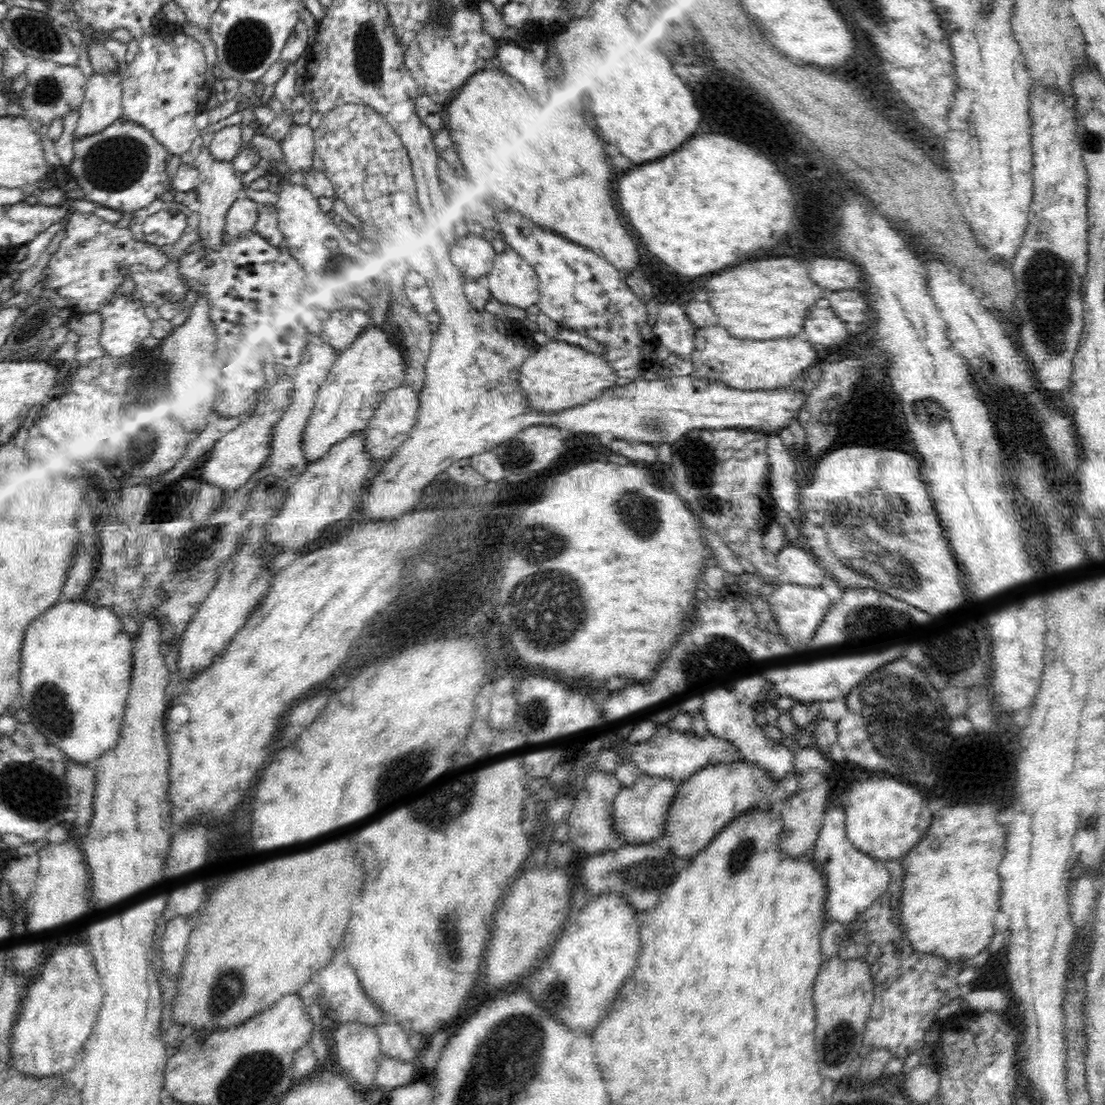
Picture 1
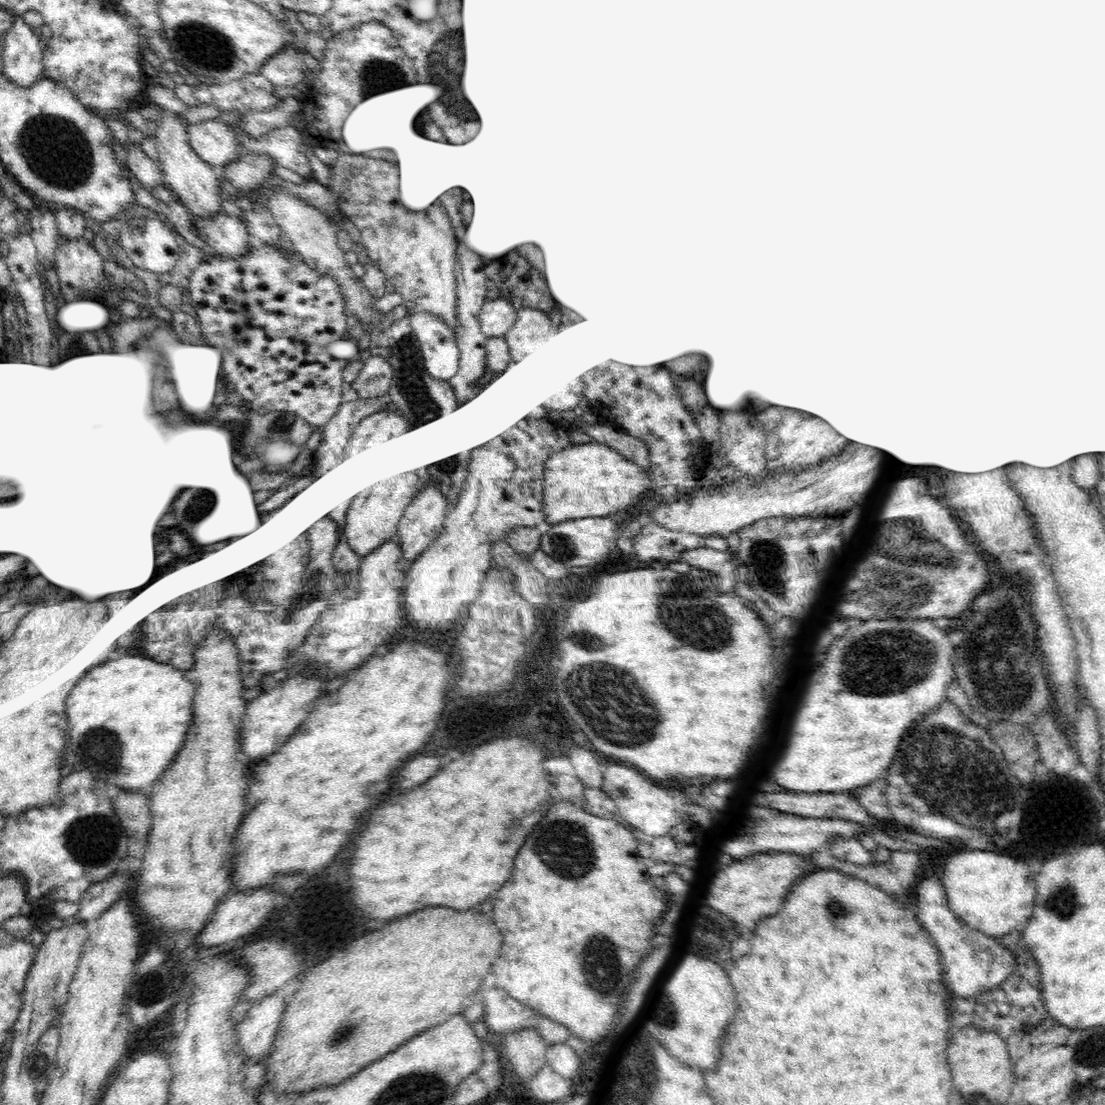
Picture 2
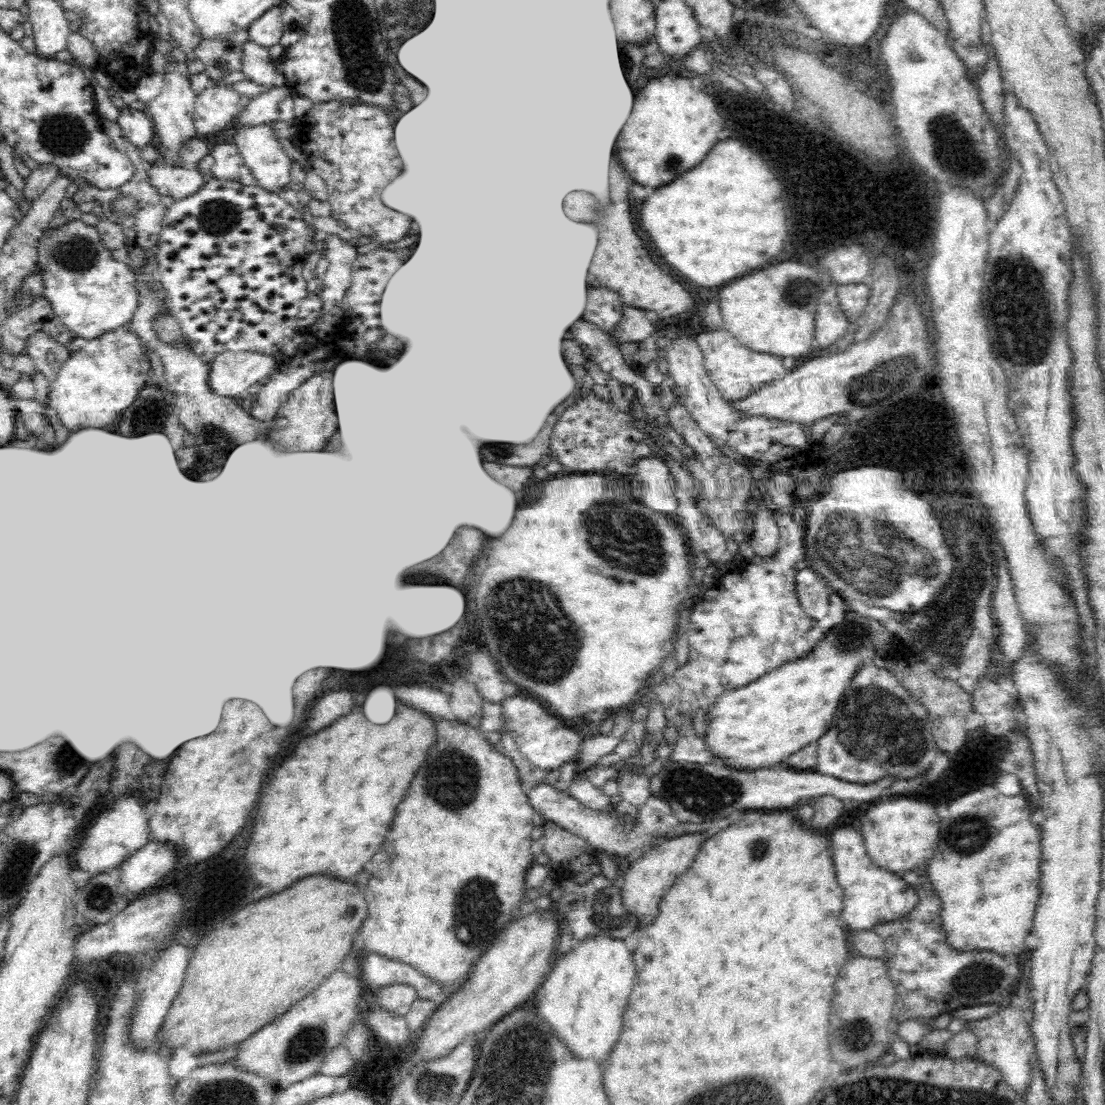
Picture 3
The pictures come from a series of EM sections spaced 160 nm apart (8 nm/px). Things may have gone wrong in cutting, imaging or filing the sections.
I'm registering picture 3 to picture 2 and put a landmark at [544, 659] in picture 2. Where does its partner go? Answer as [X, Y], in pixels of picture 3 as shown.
[469, 574]

